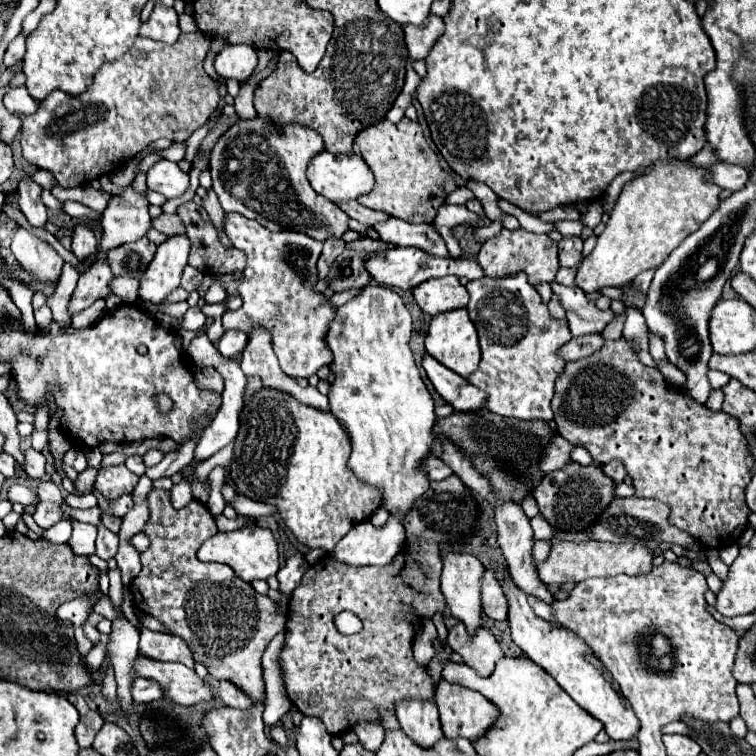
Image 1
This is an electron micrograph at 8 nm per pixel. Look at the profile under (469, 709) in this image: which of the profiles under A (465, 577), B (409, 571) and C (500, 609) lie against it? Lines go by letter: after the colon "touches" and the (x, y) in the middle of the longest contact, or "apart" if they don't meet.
A: apart
B: touches (434, 691)
C: apart

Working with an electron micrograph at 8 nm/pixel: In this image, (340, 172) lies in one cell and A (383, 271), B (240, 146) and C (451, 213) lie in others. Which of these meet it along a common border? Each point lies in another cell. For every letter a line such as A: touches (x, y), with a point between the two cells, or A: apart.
A: apart
B: touches (310, 183)
C: apart

